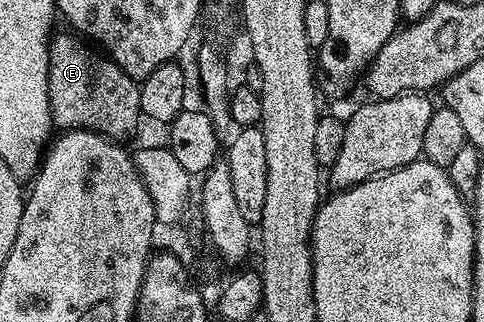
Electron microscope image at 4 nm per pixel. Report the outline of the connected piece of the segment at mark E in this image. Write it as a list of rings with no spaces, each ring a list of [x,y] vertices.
[[[53,32],[48,47],[48,106],[53,122],[68,121],[68,129],[88,129],[91,133],[109,137],[111,141],[128,143],[139,131],[140,121],[142,122],[140,85],[133,77],[126,75],[126,71],[122,71],[122,67],[118,67],[118,63],[114,63],[111,57],[97,51],[75,32],[67,32]]]

